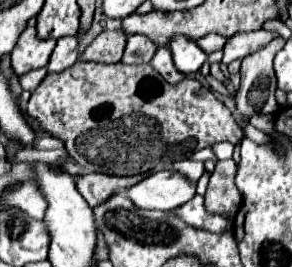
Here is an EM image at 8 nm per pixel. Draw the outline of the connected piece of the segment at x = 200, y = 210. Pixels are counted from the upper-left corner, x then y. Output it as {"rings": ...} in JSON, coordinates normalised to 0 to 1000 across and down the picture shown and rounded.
{"rings":[[[671,727],[658,749],[644,749],[630,772],[603,779],[596,801],[623,816],[637,839],[671,846],[726,873],[764,873],[788,861],[788,824],[767,809],[723,809],[699,787],[699,742]]]}

